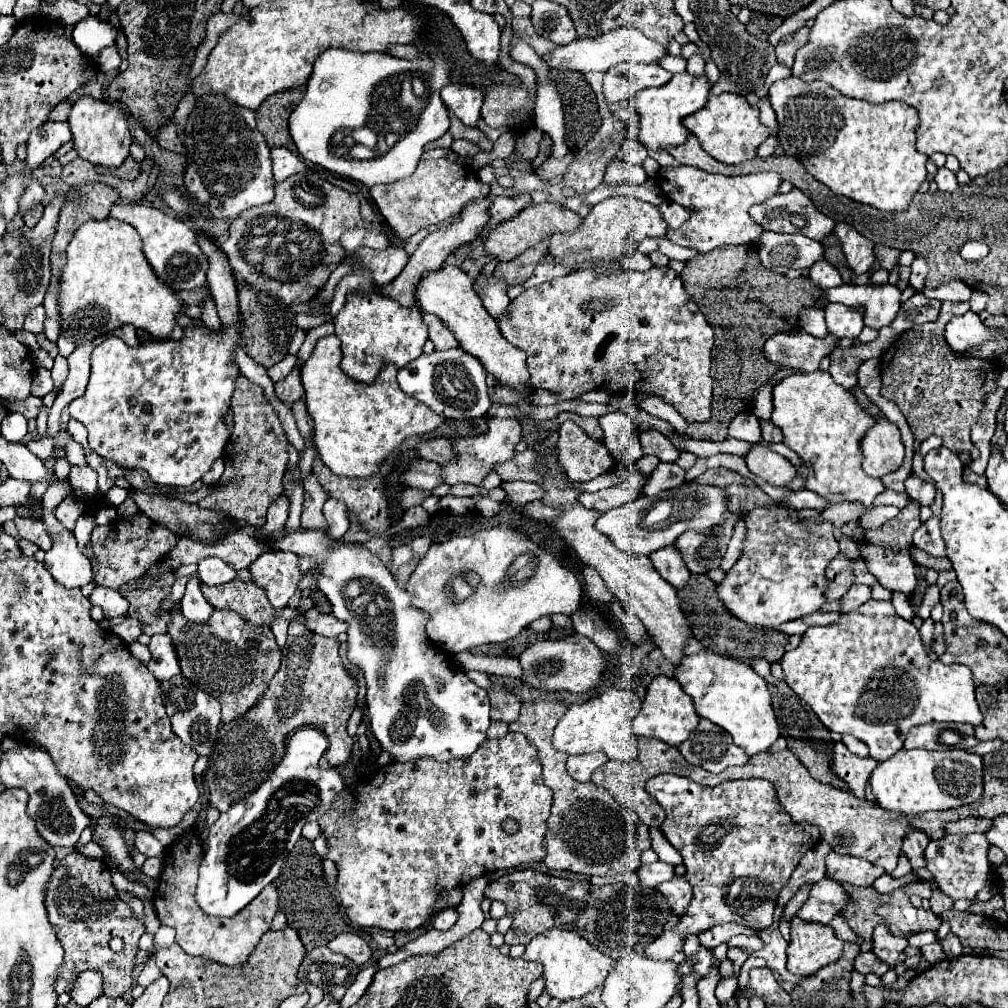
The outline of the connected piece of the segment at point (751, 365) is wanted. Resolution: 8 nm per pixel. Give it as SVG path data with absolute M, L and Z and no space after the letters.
M723 245L719 249L713 249L711 253L697 255L695 259L685 263L685 269L681 271L683 287L691 295L691 299L701 307L703 315L707 317L709 325L715 331L715 343L711 351L711 371L713 371L713 415L709 421L693 423L687 427L687 433L695 439L703 441L725 441L727 439L727 427L733 421L733 417L739 411L751 411L753 407L753 395L759 387L769 383L769 379L779 371L779 365L771 365L763 357L763 345L771 333L789 333L797 329L799 323L799 311L803 307L815 305L815 295L819 295L819 287L815 287L807 277L799 279L787 279L785 275L773 273L765 269L759 261L757 249L753 245Z

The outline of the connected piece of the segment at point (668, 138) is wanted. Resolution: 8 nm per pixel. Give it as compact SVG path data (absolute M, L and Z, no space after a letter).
M679 73L673 75L673 79L655 89L643 89L643 93L637 93L633 98L635 111L639 115L639 131L637 131L637 141L647 149L647 151L665 151L669 147L683 145L689 137L689 131L683 127L683 117L689 113L705 107L707 97L711 93L711 83L707 77L695 79L689 73Z

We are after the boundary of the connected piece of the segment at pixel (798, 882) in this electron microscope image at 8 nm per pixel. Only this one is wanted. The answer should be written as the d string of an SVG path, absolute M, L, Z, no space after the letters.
M821 841L799 861L797 871L791 875L791 881L780 891L777 904L785 906L803 885L815 883L825 877L827 853L831 853L831 845L827 841Z

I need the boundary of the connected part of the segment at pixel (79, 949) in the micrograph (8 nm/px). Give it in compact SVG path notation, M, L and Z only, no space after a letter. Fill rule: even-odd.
M69 853L51 875L45 905L49 921L65 949L65 963L55 987L57 993L71 991L77 973L95 969L103 973L103 993L109 997L123 997L123 993L133 985L131 973L135 969L135 953L139 949L137 943L145 927L137 923L131 907L117 897L107 865L81 853ZM113 937L121 937L125 941L125 949L121 953L111 951L109 941Z

